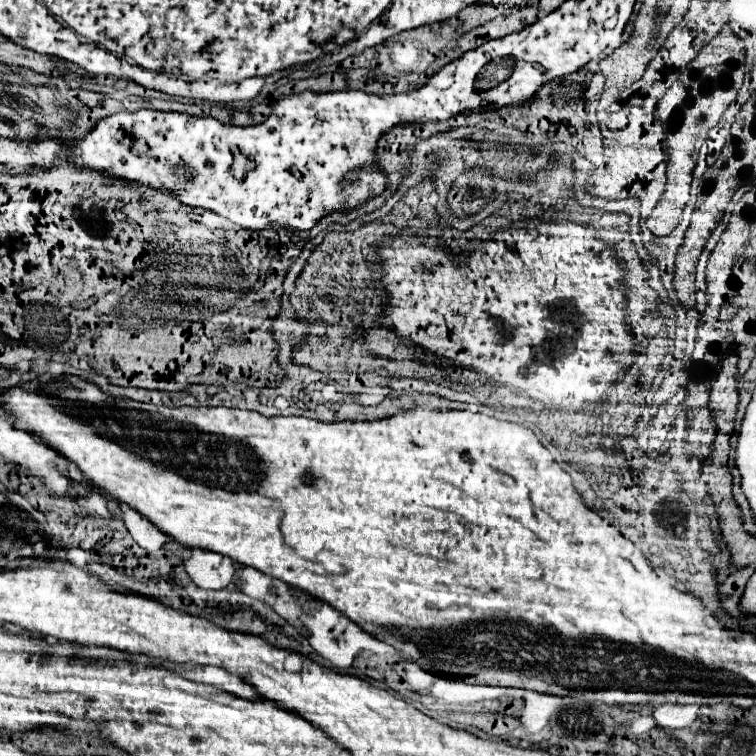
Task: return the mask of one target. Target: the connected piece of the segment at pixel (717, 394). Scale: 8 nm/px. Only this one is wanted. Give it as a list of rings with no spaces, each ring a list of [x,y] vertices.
[[[724,367],[720,369],[712,391],[710,391],[710,409],[716,417],[716,427],[720,431],[732,431],[738,409],[738,379],[724,377]]]

